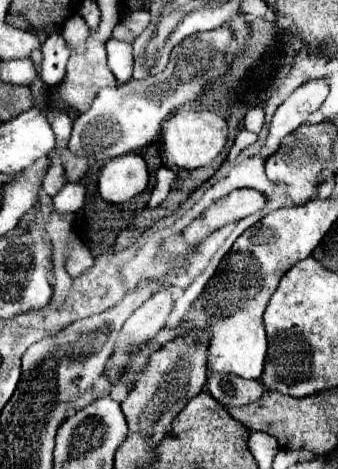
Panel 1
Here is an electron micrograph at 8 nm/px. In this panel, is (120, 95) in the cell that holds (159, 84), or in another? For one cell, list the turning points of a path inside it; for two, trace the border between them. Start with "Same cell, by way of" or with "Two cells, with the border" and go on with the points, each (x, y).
Same cell, by way of (140, 87)

